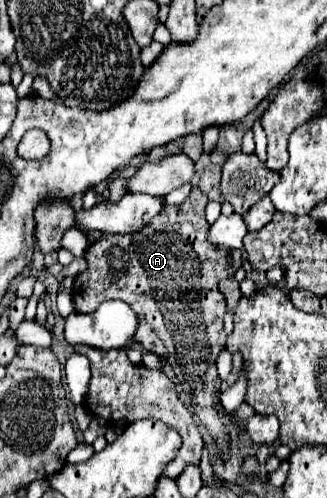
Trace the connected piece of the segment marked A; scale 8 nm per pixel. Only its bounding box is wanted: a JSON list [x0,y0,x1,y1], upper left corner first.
[73,187,241,455]

